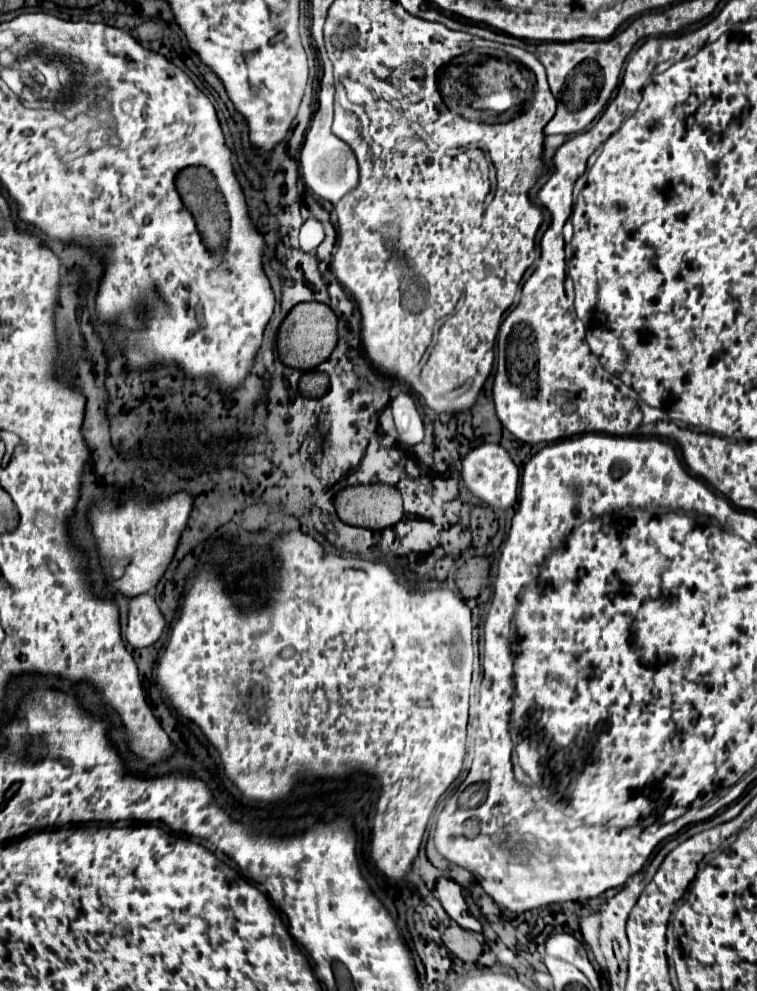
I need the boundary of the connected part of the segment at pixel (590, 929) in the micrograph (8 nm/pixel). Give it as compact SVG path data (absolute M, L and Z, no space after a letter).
M600 913L582 917L582 919L580 919L580 929L582 929L582 935L584 935L586 943L590 945L596 961L600 963L600 967L602 967L604 973L606 973L606 961L604 961L604 957L602 957L602 953L600 953L600 947L598 947L598 923L600 923L598 919L600 919Z

